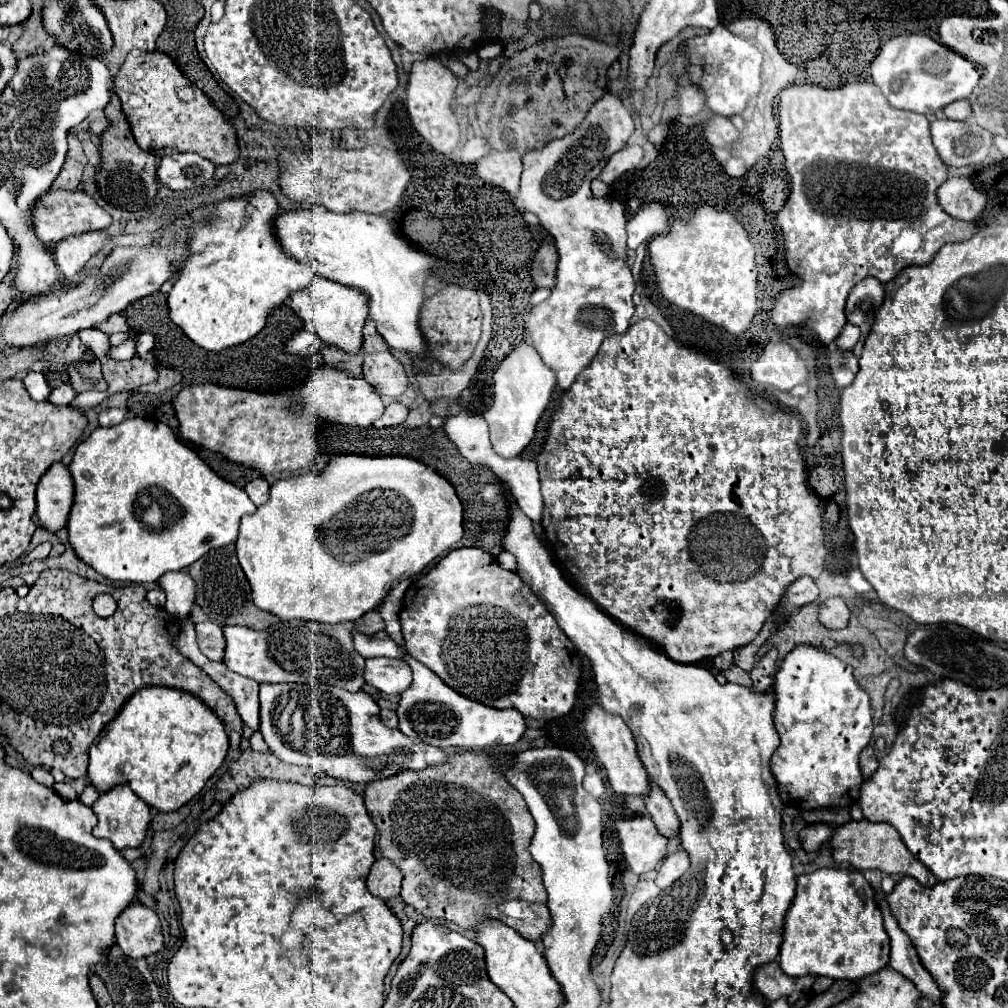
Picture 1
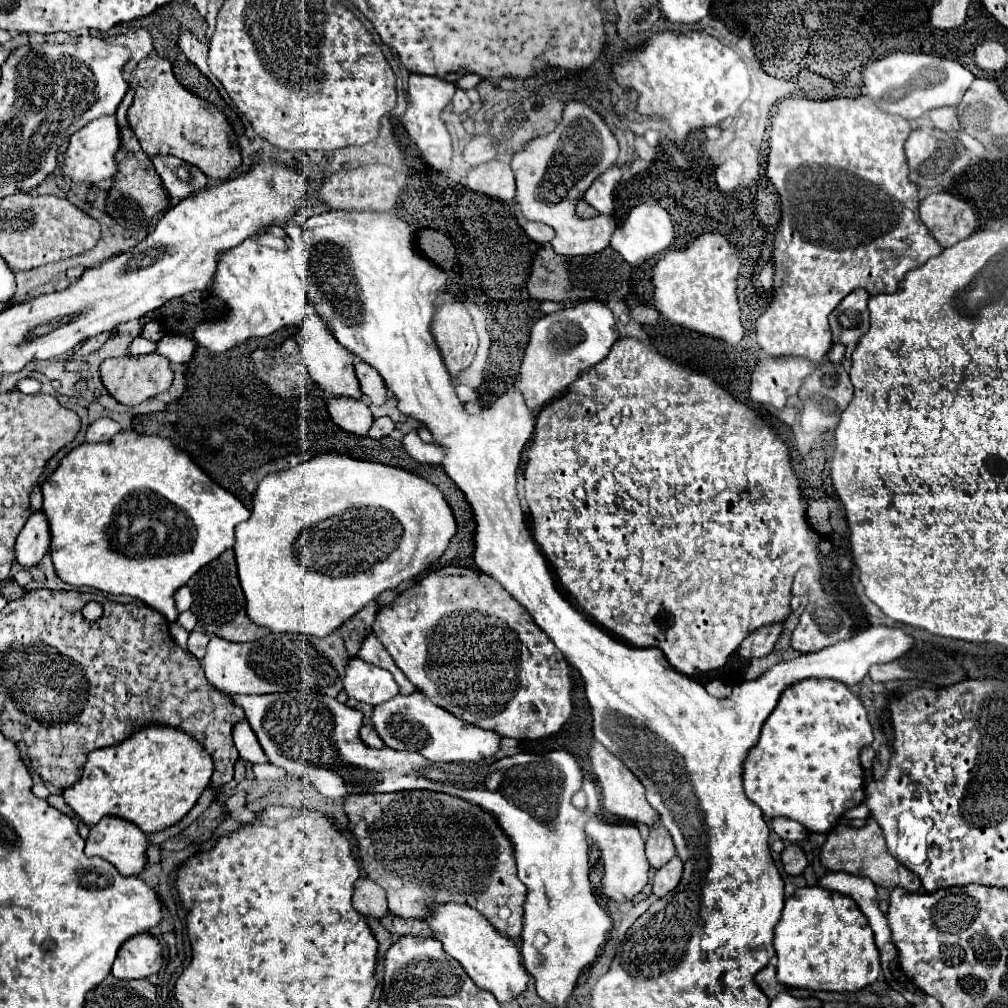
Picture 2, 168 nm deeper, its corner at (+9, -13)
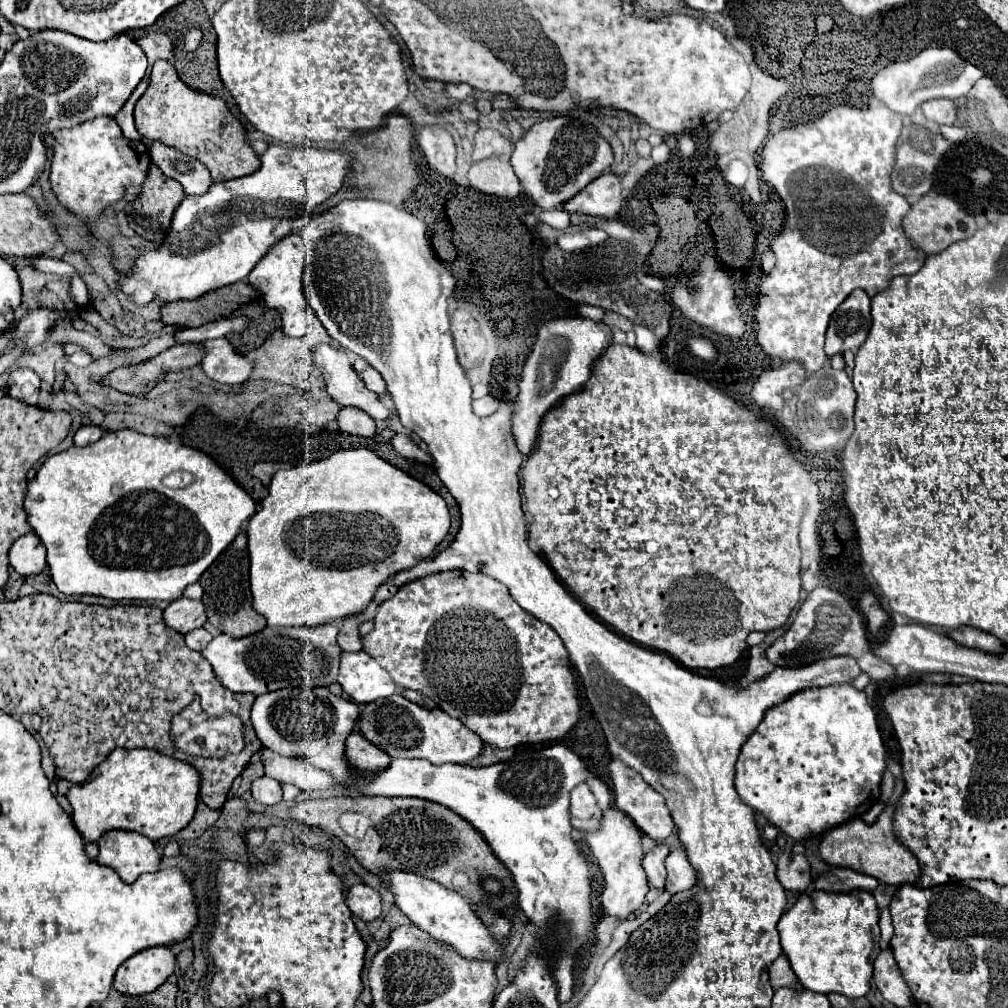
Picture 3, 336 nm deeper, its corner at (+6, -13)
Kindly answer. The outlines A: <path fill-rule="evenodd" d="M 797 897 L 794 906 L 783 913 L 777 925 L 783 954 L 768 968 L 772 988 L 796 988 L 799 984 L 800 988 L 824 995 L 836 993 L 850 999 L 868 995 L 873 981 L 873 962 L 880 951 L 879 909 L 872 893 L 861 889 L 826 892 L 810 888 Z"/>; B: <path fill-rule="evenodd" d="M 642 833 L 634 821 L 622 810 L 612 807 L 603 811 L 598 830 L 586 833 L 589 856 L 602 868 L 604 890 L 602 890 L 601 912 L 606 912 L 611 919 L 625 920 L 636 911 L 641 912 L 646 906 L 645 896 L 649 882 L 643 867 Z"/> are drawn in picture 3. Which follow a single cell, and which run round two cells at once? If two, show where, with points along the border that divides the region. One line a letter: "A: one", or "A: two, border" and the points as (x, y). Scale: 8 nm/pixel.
A: two, border (783, 952), (791, 968), (798, 983)
B: one

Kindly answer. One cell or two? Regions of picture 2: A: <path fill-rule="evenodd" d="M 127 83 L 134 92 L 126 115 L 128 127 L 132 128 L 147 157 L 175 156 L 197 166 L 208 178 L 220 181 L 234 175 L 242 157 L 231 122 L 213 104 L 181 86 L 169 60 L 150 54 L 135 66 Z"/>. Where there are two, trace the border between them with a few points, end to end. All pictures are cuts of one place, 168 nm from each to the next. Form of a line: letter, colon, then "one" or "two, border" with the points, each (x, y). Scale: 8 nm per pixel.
A: one

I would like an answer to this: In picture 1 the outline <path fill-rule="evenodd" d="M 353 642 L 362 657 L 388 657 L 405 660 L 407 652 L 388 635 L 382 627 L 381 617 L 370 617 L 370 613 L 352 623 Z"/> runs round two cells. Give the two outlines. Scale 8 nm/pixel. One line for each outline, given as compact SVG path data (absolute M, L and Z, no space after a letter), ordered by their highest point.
M370 613L353 622L352 626L358 632L362 632L363 635L374 635L377 631L384 630L381 617L370 617Z
M354 629L353 642L356 651L365 658L388 657L405 660L407 655L405 648L395 643L385 630L377 631L374 635L363 635Z

